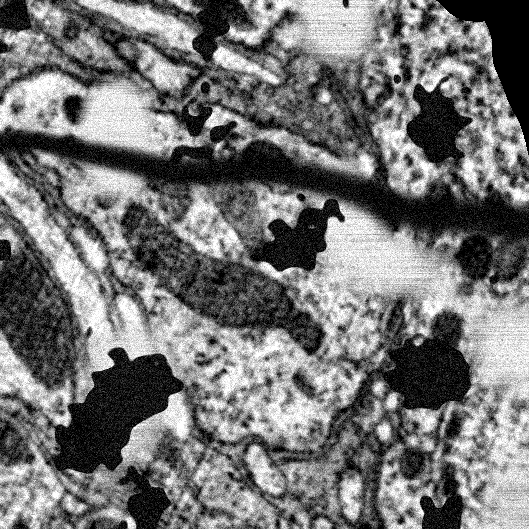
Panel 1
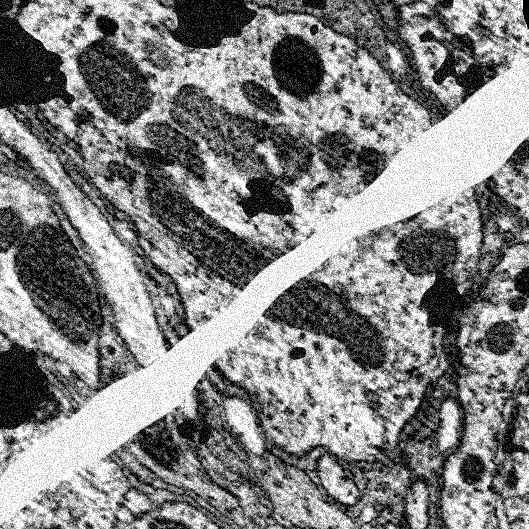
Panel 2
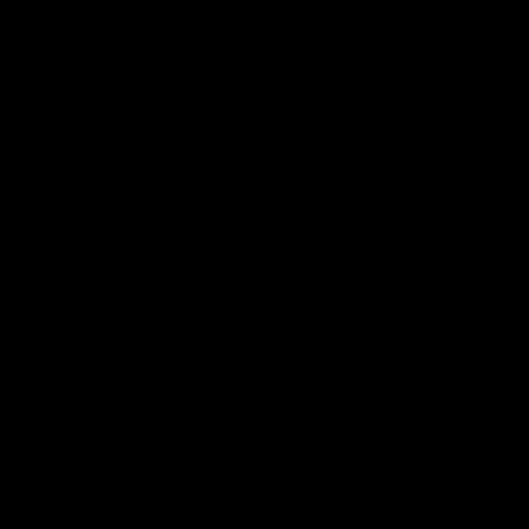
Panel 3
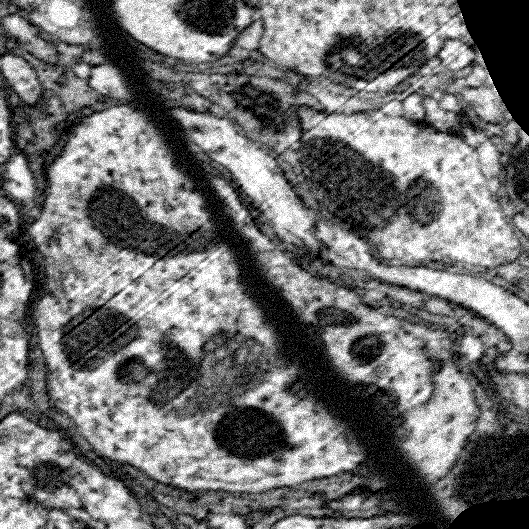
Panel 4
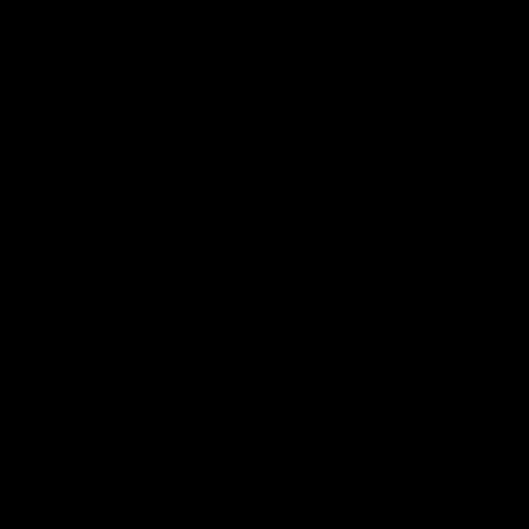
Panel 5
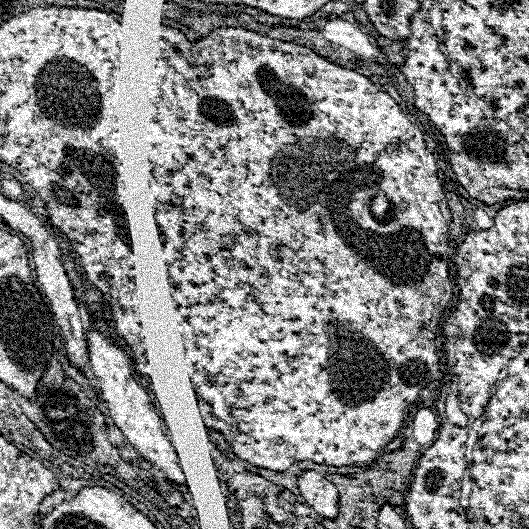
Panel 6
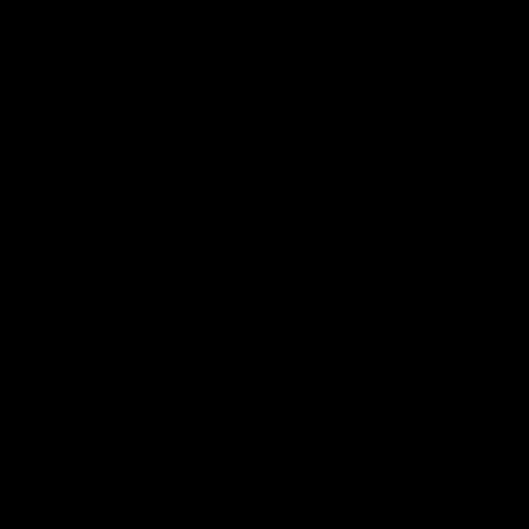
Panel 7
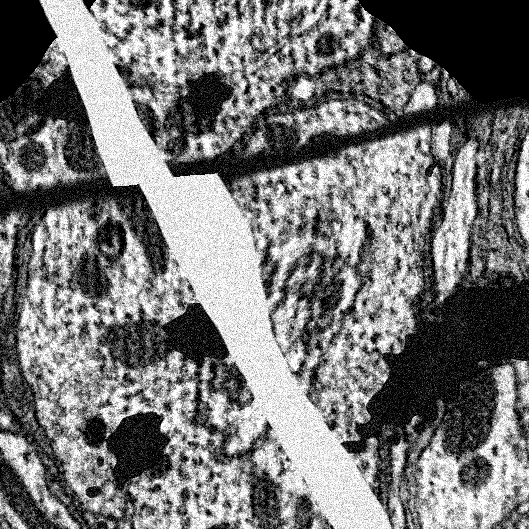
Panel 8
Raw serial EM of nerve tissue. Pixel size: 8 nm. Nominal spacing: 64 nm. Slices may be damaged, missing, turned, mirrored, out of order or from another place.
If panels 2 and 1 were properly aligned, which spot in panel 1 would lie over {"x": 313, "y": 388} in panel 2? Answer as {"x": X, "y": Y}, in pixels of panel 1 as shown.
{"x": 250, "y": 384}

